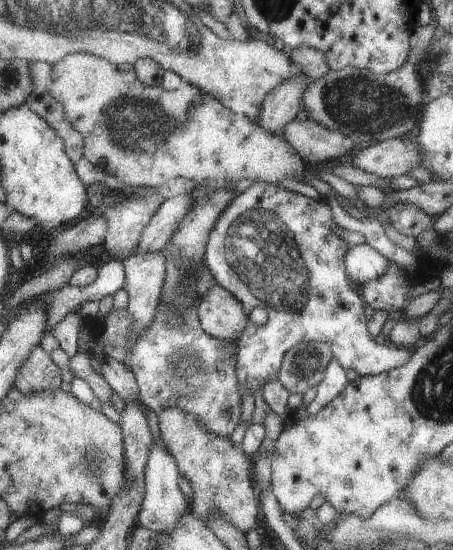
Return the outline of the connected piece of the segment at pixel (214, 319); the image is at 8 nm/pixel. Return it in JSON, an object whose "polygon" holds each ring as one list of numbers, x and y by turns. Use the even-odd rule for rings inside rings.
{"polygon":[[218,284,203,293,195,305,202,329,219,340,228,343,237,340,249,323,242,303]]}

